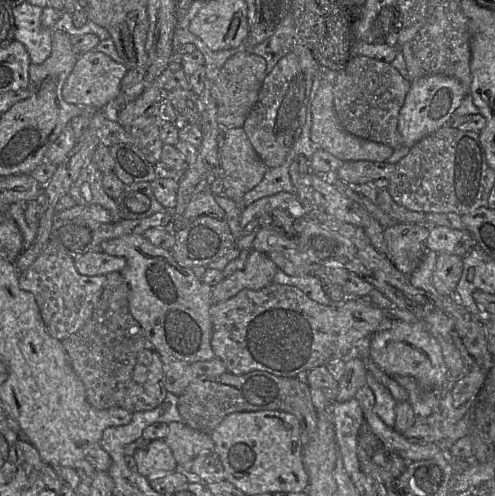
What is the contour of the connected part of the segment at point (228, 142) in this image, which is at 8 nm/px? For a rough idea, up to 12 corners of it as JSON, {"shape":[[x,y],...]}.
{"shape":[[242,128],[224,129],[218,155],[224,195],[244,195],[268,168]]}

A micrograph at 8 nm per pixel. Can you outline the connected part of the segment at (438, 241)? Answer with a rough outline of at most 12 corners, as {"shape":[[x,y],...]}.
{"shape":[[431,226],[427,250],[463,258],[476,247],[466,230]]}

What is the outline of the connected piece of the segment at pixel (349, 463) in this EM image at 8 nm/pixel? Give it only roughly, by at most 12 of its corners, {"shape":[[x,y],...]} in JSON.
{"shape":[[356,398],[332,402],[336,440],[349,476],[359,472],[365,423]]}

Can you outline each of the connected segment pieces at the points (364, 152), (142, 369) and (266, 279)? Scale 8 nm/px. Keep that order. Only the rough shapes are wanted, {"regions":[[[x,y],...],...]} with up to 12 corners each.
{"regions":[[[325,75],[311,102],[310,139],[342,161],[385,162],[394,149],[345,131]],[[160,354],[137,358],[122,408],[151,411],[167,393]],[[250,250],[244,267],[212,287],[213,304],[271,283],[277,266]]]}

